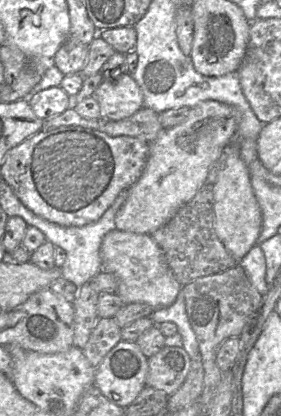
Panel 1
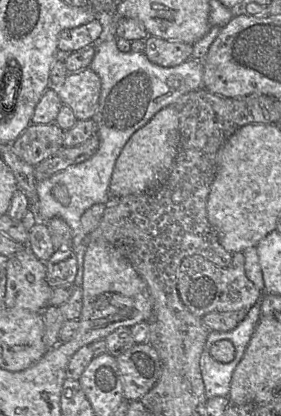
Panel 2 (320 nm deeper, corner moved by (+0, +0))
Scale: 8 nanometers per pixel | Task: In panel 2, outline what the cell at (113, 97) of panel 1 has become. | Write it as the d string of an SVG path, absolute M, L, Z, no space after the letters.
M90 68L75 73L71 72L61 86L50 86L49 88L55 89L63 105L71 108L77 120L90 120L95 115L101 92L101 80Z

